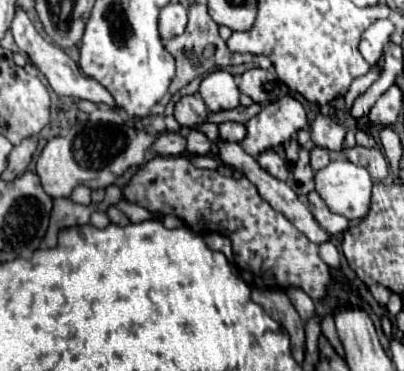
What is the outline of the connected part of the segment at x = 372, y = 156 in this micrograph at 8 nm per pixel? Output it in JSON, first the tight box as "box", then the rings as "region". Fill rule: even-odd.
{"box":[340,146,388,182],"region":[[[354,146],[354,148],[342,148],[340,154],[346,156],[350,162],[366,168],[374,182],[382,182],[388,176],[388,162],[382,156],[382,152],[376,148]]]}

